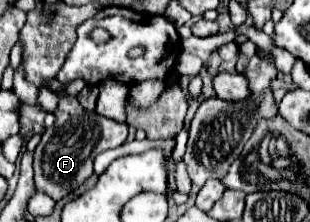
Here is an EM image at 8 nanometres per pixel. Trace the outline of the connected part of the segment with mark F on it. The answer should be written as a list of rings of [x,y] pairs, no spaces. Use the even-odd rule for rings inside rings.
[[[63,96],[59,100],[59,106],[55,110],[57,122],[55,126],[47,128],[41,136],[41,142],[35,148],[35,190],[51,196],[53,200],[61,200],[71,190],[75,190],[79,184],[83,184],[85,178],[93,174],[93,160],[99,152],[107,148],[121,146],[127,140],[127,124],[111,122],[109,118],[103,118],[95,112],[87,112],[75,96]],[[65,124],[67,130],[61,126]]]

